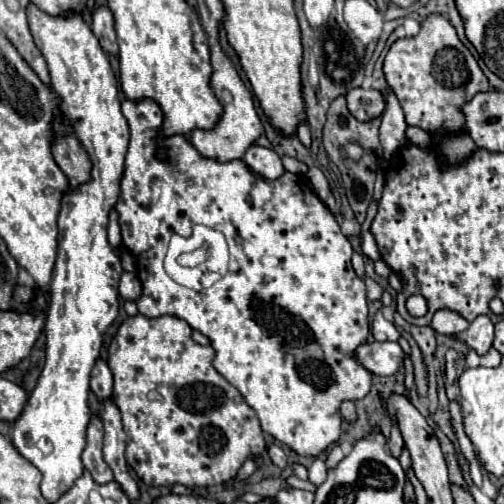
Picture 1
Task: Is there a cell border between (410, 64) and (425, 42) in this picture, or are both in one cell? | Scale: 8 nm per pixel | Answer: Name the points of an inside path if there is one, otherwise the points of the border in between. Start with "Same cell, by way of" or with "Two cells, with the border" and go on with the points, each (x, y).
Same cell, by way of (421, 59)

